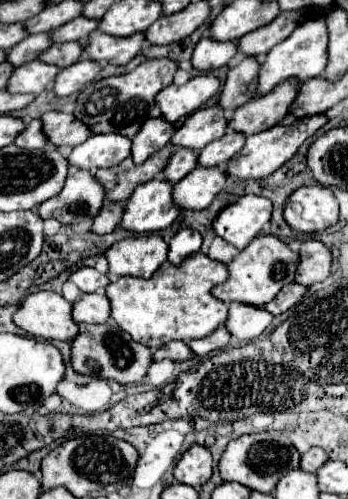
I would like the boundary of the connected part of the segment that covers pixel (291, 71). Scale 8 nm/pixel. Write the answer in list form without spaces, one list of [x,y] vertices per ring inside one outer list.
[[[316,17],[298,25],[288,39],[268,51],[258,77],[258,95],[268,93],[274,85],[288,77],[298,77],[300,81],[318,77],[322,75],[322,69],[326,69],[326,21],[324,17]]]

